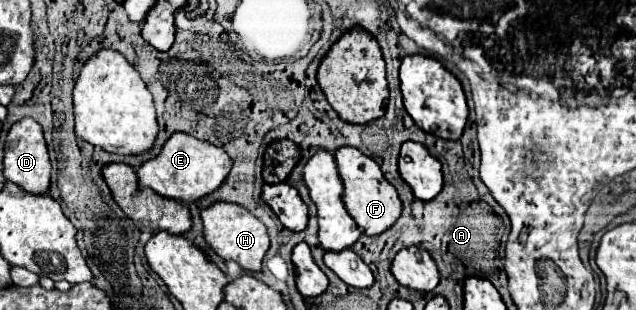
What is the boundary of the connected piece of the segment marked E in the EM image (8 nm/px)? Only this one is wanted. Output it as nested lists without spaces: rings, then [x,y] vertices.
[[[174,132],[166,140],[166,144],[160,148],[160,154],[156,158],[146,160],[136,170],[136,176],[138,176],[138,186],[142,188],[152,188],[154,192],[166,198],[174,198],[178,202],[194,202],[214,192],[224,182],[230,168],[232,168],[232,160],[222,148],[210,142],[198,140],[190,134]]]

